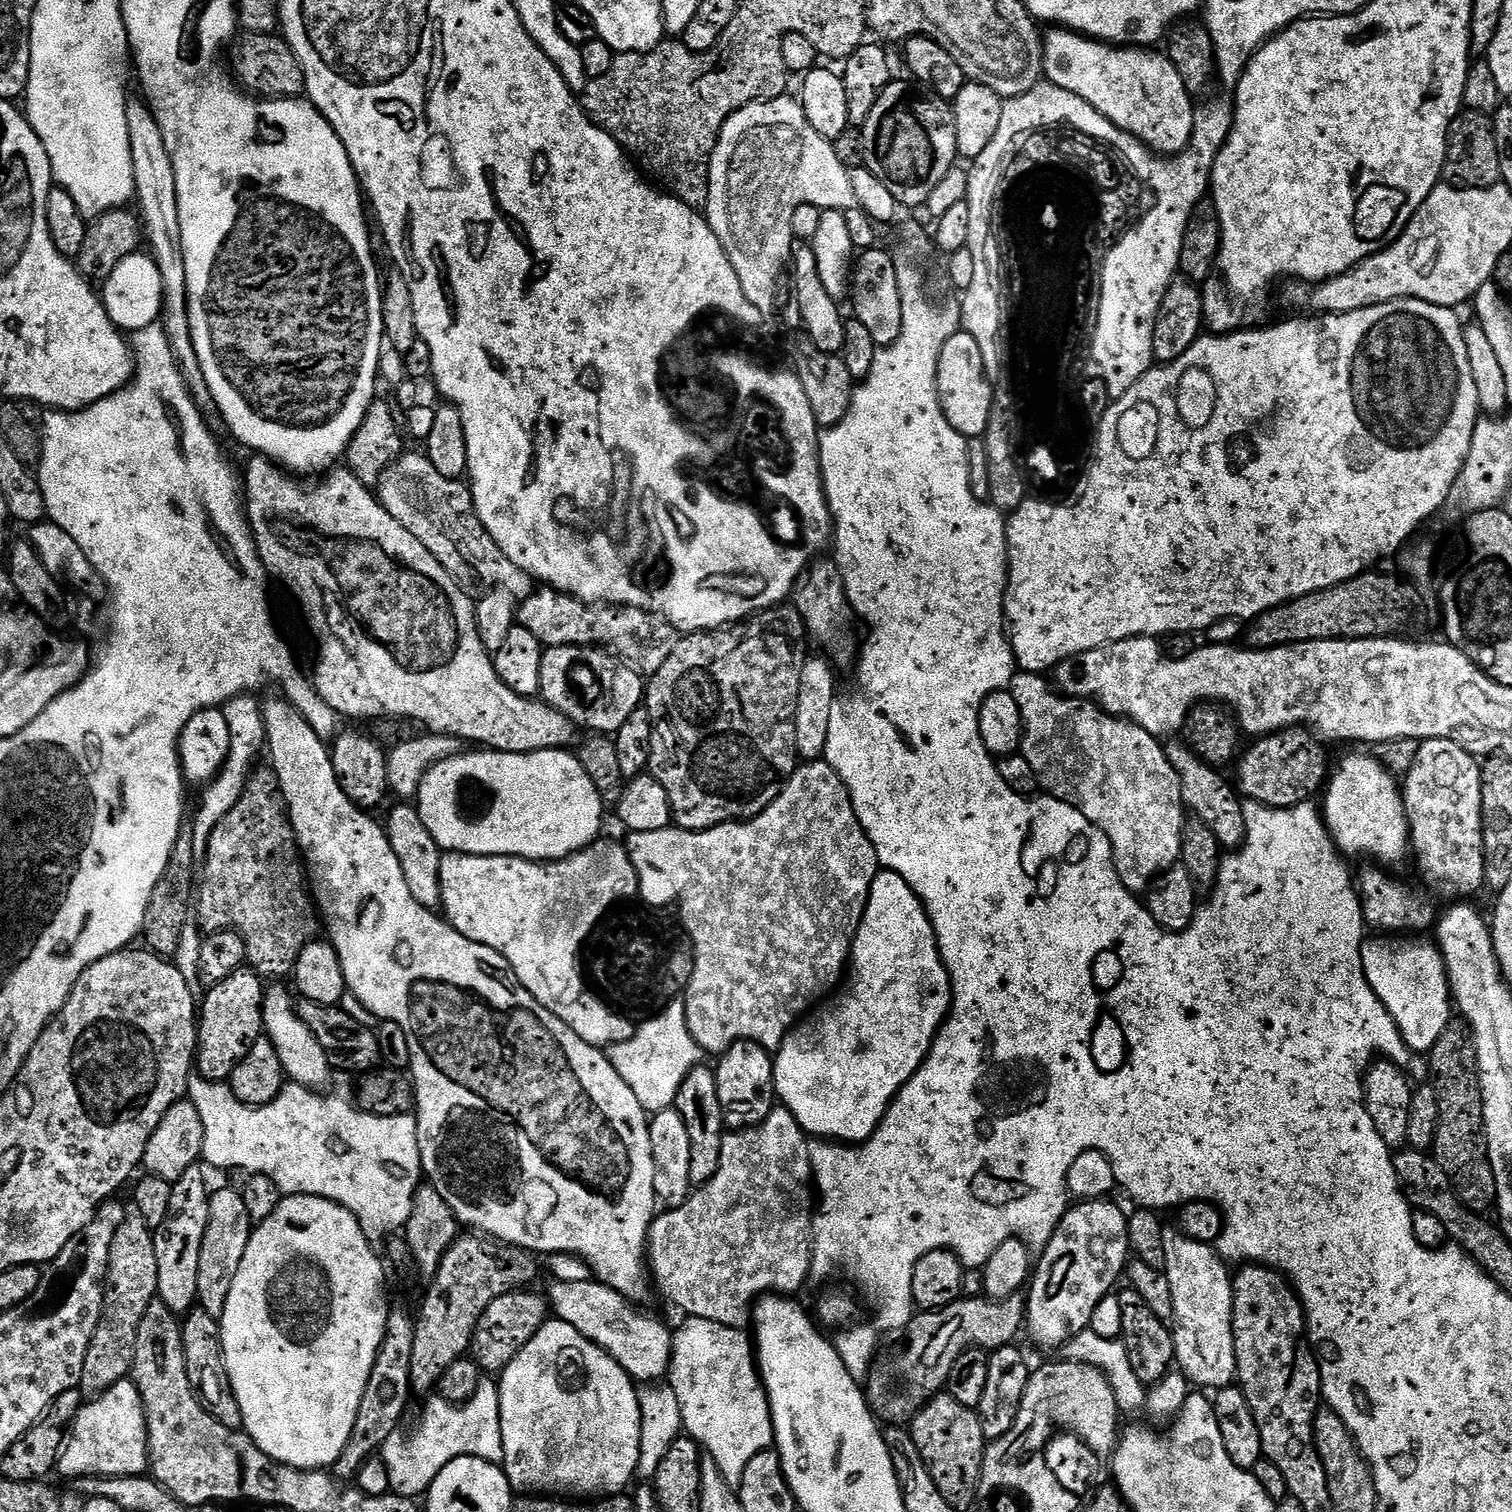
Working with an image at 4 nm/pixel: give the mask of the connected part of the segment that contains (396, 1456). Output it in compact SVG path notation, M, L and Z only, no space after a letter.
M492 1378L481 1379L478 1390L465 1404L452 1404L449 1400L433 1398L424 1404L420 1412L420 1425L409 1436L403 1436L400 1430L391 1432L384 1442L382 1463L387 1469L388 1487L395 1495L420 1498L427 1493L432 1485L432 1479L440 1473L454 1458L473 1456L488 1460L492 1464L500 1464L504 1459L502 1438L500 1437L500 1407L498 1394L500 1389L497 1381Z

